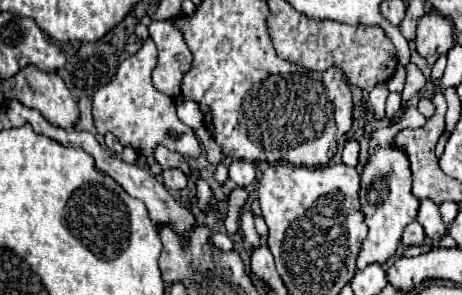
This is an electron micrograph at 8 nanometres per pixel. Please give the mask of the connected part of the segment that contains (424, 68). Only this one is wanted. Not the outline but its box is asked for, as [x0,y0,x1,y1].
[408,41,431,81]

